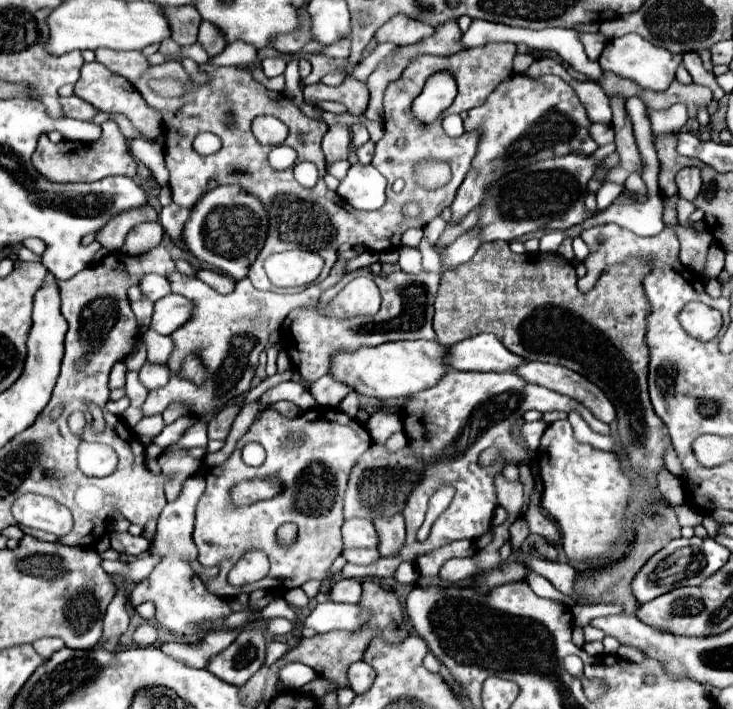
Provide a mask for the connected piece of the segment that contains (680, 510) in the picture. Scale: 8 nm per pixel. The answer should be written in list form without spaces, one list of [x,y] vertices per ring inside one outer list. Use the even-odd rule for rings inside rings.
[[[688,505],[676,507],[676,513],[678,513],[678,519],[680,519],[680,525],[692,525],[692,527],[696,527],[696,525],[700,525],[702,519],[704,519],[704,515],[702,515],[700,511],[694,511],[694,509],[688,507]]]

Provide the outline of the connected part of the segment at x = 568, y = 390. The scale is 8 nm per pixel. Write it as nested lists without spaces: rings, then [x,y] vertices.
[[[530,361],[516,373],[520,373],[520,377],[528,379],[530,383],[548,387],[552,391],[558,391],[562,395],[568,395],[568,397],[584,403],[604,423],[612,423],[616,419],[614,405],[604,395],[604,391],[572,369],[552,365],[552,363]]]

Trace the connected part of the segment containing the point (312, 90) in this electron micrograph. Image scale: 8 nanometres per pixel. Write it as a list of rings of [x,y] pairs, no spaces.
[[[348,77],[340,87],[326,87],[322,83],[308,85],[304,89],[306,101],[338,101],[348,107],[352,115],[364,115],[368,105],[368,87],[362,81],[356,81],[354,77]]]

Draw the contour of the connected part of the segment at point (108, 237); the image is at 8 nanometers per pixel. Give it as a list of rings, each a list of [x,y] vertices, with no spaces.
[[[144,205],[142,209],[136,209],[136,211],[124,211],[124,215],[116,215],[116,219],[112,219],[112,223],[108,223],[108,227],[104,227],[104,231],[100,231],[100,235],[96,235],[96,239],[110,253],[120,251],[128,231],[134,225],[143,222],[155,222],[158,221],[158,217],[158,212],[151,205]]]

